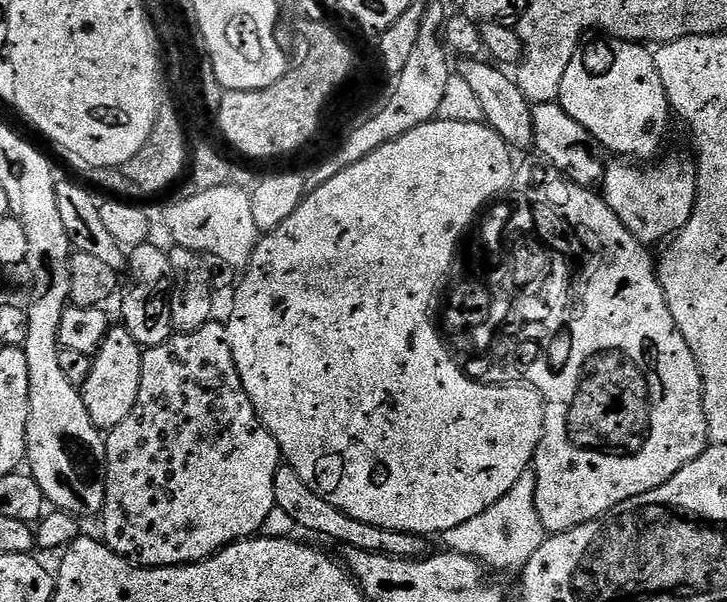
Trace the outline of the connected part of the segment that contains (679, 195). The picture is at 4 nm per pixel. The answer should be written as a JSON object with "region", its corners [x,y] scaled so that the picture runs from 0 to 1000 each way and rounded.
{"region":[[[924,259],[920,266],[912,266],[890,276],[875,269],[838,271],[831,281],[831,334],[836,337],[839,349],[845,349],[856,375],[861,375],[861,382],[867,382],[867,389],[872,389],[872,395],[882,399],[887,409],[912,407],[939,382],[944,369],[949,369],[949,355],[957,334],[956,264],[934,266]]]}

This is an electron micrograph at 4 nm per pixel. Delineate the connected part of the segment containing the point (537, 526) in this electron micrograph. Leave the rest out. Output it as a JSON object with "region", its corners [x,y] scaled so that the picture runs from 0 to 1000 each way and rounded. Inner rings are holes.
{"region":[[[728,781],[707,801],[707,807],[674,847],[663,847],[657,860],[646,860],[646,867],[635,867],[635,874],[624,874],[624,880],[607,884],[602,897],[615,915],[644,924],[666,939],[667,945],[682,950],[714,952],[735,927],[740,907],[751,895],[746,874],[746,860],[740,860],[737,839],[737,786]]]}

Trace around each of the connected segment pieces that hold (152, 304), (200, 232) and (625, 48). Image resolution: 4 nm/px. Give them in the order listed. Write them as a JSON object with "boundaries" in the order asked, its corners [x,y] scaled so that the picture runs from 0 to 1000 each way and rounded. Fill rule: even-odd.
{"boundaries":[[[[213,402],[202,405],[191,405],[190,410],[180,414],[173,425],[173,460],[176,467],[169,467],[168,483],[164,487],[165,498],[165,525],[169,543],[191,568],[194,580],[210,578],[212,575],[223,575],[223,568],[228,568],[239,556],[237,543],[237,508],[234,503],[234,487],[237,482],[237,444],[234,442],[234,429],[227,414],[220,414]]],[[[318,304],[294,316],[264,319],[254,332],[234,341],[226,352],[226,372],[237,390],[235,404],[282,427],[305,429],[305,435],[322,449],[340,447],[347,437],[352,407],[360,397],[360,387],[349,372],[343,321],[325,311],[323,304]]],[[[820,63],[816,73],[805,71],[792,85],[779,123],[773,123],[769,173],[790,203],[801,203],[827,248],[838,254],[849,252],[849,261],[868,262],[875,269],[891,269],[909,257],[908,244],[913,239],[913,224],[919,219],[922,181],[916,163],[916,143],[905,130],[902,95],[890,86],[887,75],[867,66]]]]}

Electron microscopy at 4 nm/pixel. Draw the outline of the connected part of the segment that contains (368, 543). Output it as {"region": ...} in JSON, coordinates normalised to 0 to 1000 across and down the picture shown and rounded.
{"region":[[[388,774],[377,787],[377,834],[381,846],[392,850],[404,869],[424,884],[442,884],[457,897],[464,897],[468,907],[480,910],[497,910],[510,917],[528,917],[532,924],[550,924],[554,930],[575,930],[590,922],[590,899],[582,890],[565,890],[563,884],[543,884],[542,880],[525,880],[520,874],[509,874],[503,867],[492,867],[481,860],[465,841],[454,841],[448,827],[437,827],[404,779]]]}

